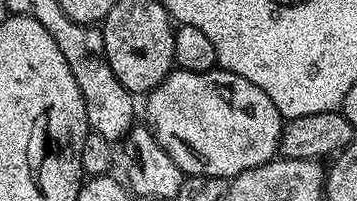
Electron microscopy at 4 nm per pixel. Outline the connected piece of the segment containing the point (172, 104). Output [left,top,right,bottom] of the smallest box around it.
[145,68,285,180]

